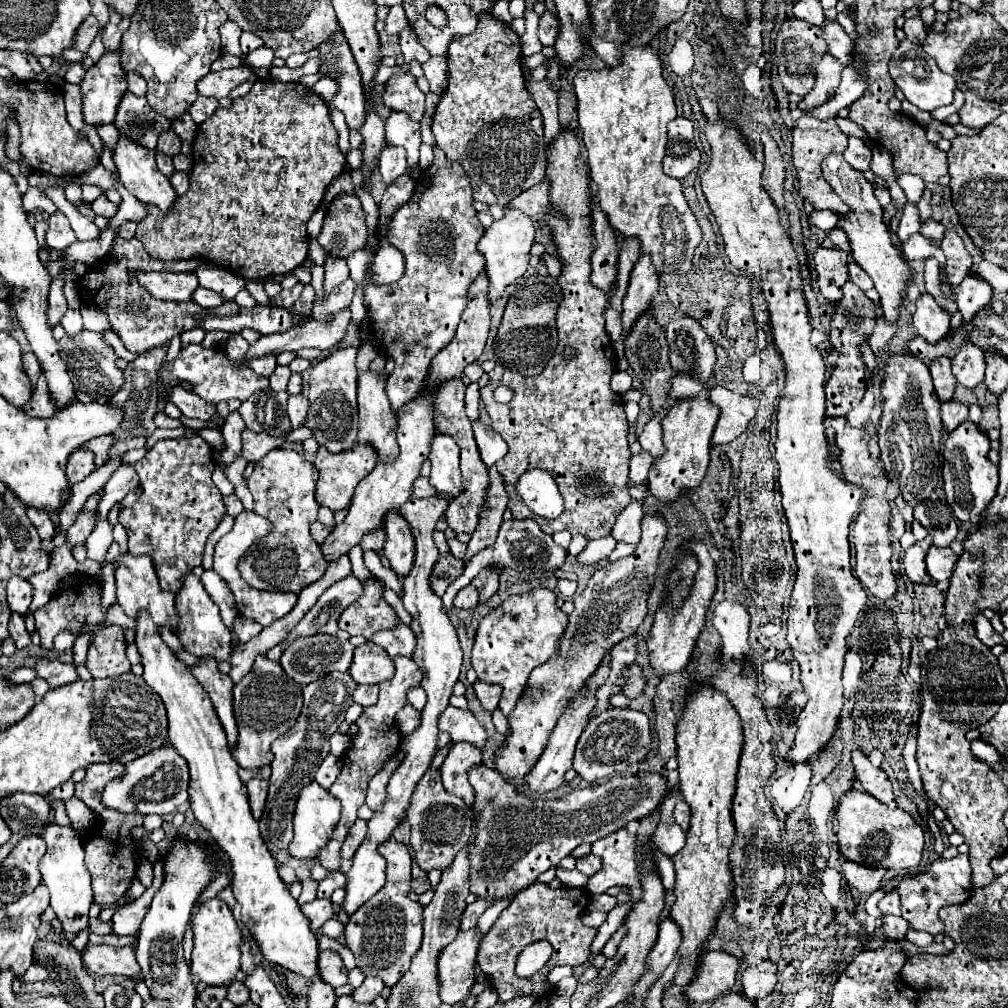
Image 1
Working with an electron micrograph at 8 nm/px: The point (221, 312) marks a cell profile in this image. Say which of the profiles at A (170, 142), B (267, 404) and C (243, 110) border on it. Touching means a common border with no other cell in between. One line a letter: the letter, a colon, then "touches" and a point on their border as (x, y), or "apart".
A: apart
B: apart
C: touches (147, 251)

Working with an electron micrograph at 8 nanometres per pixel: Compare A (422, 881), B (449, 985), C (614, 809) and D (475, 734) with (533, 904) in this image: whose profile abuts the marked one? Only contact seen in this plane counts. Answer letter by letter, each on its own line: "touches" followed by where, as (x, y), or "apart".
A: apart
B: touches (478, 950)
C: touches (525, 887)
D: apart

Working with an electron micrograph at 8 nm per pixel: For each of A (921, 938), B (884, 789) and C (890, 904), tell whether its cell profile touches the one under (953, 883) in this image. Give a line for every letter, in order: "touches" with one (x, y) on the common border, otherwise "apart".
A: touches (922, 930)
B: apart
C: touches (899, 901)

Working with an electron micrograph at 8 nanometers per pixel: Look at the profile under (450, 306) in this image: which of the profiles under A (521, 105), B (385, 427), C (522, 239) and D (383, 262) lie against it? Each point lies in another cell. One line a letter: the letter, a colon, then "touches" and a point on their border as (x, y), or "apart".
A: touches (461, 166)
B: touches (387, 395)
C: touches (480, 252)
D: touches (403, 260)

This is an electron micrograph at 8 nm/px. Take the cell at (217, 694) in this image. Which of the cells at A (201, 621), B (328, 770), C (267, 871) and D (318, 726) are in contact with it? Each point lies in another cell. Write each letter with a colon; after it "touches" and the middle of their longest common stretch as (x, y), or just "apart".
A: touches (209, 658)
B: apart
C: touches (213, 708)
D: apart

